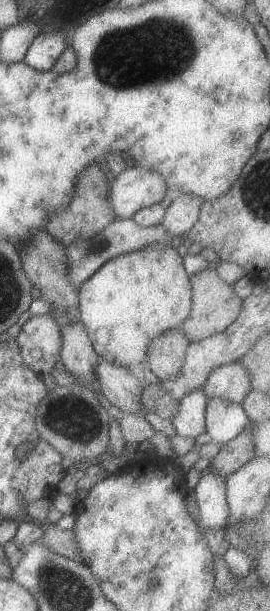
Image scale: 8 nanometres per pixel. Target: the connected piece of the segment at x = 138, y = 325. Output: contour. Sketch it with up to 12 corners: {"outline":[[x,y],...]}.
{"outline":[[171,247],[111,257],[78,284],[94,377],[115,413],[147,413],[154,337],[191,308]]}

